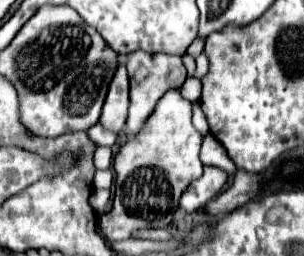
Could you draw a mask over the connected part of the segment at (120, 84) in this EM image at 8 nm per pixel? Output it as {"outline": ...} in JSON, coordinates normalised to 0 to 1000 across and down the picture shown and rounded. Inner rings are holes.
{"outline":[[[391,254],[345,410],[339,410],[339,441],[326,457],[326,488],[339,488],[345,504],[372,512],[372,520],[398,520],[411,496],[411,465],[418,465],[418,418],[424,418],[424,301],[418,301],[418,270],[411,254]]]}

